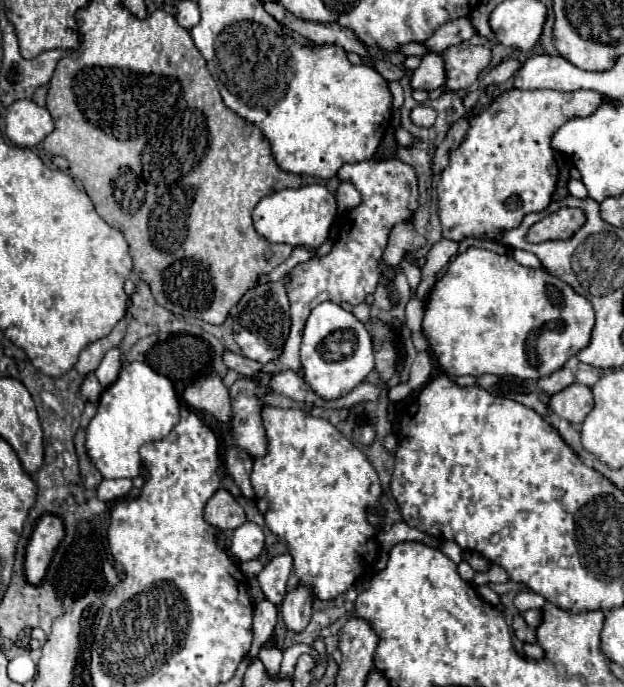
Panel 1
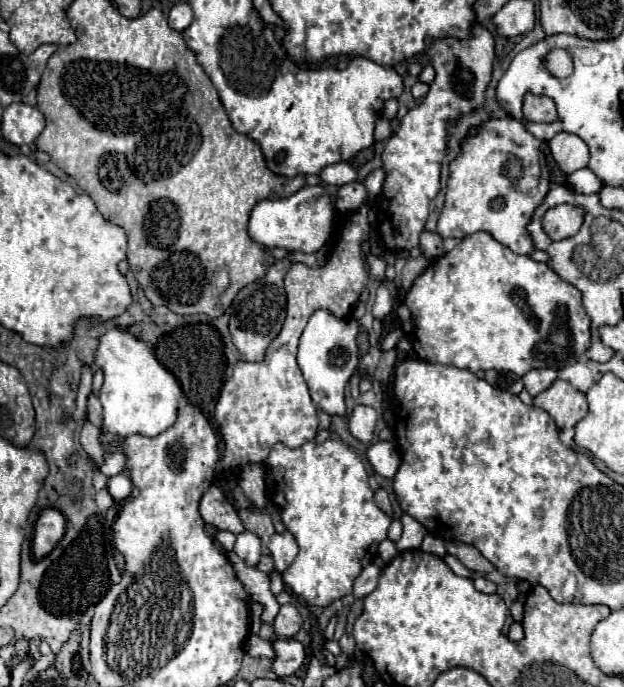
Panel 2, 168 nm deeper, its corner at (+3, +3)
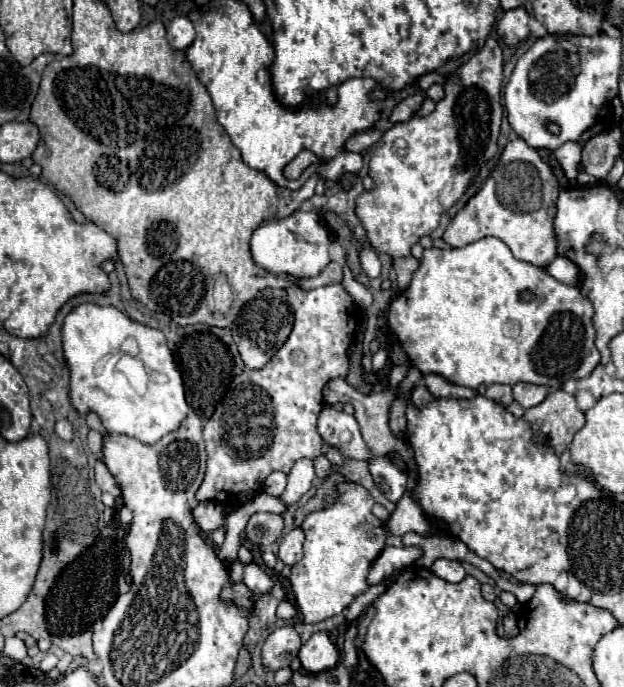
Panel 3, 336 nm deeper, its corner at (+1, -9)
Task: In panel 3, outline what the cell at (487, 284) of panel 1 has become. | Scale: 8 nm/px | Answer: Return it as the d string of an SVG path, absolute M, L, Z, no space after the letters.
M483 238L477 240L473 244L467 244L463 248L449 248L449 250L441 250L441 248L427 248L423 252L423 258L419 260L419 268L413 272L413 280L409 284L407 290L403 290L391 304L387 310L387 324L389 328L397 334L403 350L409 356L409 362L421 370L423 374L439 374L443 376L447 382L451 384L459 384L459 386L467 386L477 390L479 384L511 384L515 386L517 382L531 382L531 384L543 384L547 388L557 390L563 382L571 380L573 374L577 372L577 378L585 378L589 376L595 366L599 364L599 350L595 348L595 328L593 328L593 306L589 304L589 300L579 292L579 288L575 286L567 286L557 282L553 276L549 276L545 270L517 260L513 258L511 250L507 248L505 242L501 242L499 238Z

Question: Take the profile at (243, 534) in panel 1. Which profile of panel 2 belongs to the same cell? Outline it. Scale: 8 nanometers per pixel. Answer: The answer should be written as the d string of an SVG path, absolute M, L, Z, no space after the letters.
M245 530L241 534L237 534L237 540L235 540L235 548L233 552L247 564L247 566L255 566L259 562L259 556L261 556L261 540L255 532L251 530Z

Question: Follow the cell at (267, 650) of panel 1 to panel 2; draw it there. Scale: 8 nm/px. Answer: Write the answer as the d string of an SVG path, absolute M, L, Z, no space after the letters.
M227 552L227 558L231 560L235 574L239 576L241 584L247 588L251 600L257 600L263 606L263 614L261 614L261 622L263 624L273 624L277 612L279 612L279 602L275 600L275 596L269 590L269 576L259 572L257 568L247 566L243 560L239 560L235 556L235 552Z

